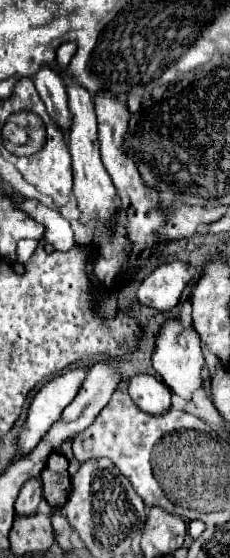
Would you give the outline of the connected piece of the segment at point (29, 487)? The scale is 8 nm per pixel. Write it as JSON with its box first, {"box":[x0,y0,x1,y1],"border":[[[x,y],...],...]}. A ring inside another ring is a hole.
{"box":[16,478,42,516],"border":[[[30,478],[22,486],[22,490],[20,490],[18,498],[16,498],[16,510],[18,510],[18,514],[24,514],[24,516],[34,514],[38,510],[40,500],[42,500],[42,484],[40,484],[40,478]]]}

